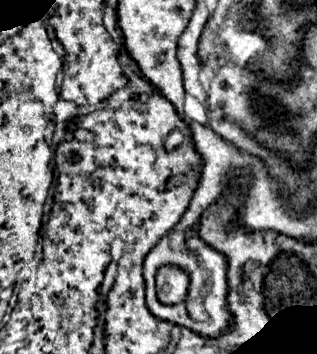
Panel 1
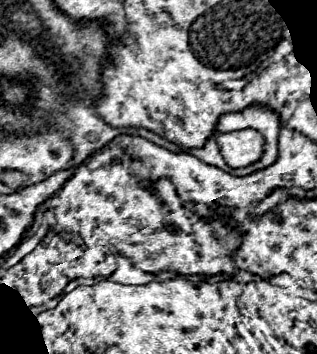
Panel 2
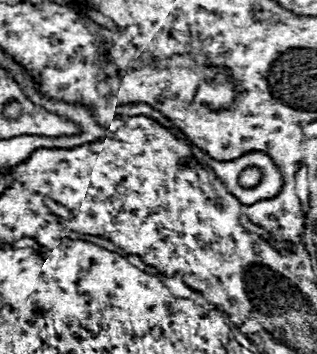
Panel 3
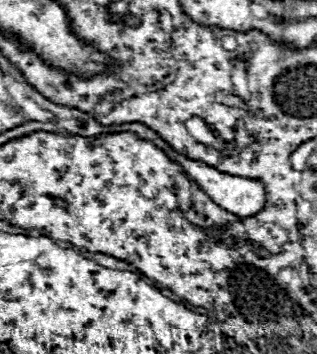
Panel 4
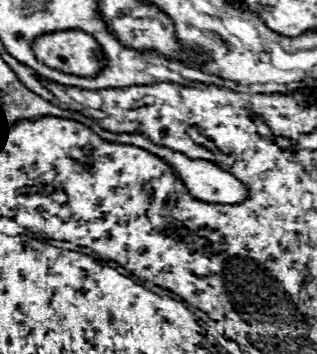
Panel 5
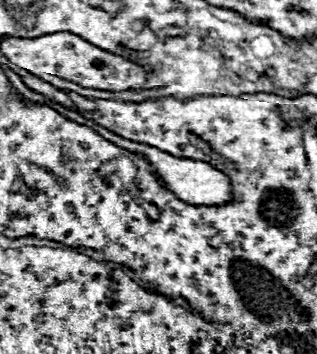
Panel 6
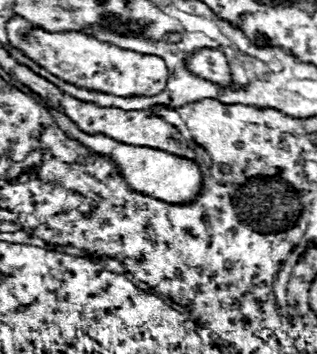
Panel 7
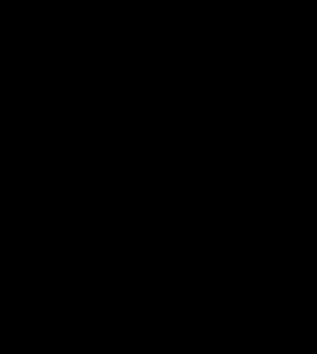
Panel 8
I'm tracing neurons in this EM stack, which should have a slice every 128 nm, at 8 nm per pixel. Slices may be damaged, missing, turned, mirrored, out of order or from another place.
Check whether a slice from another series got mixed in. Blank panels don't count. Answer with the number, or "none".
none

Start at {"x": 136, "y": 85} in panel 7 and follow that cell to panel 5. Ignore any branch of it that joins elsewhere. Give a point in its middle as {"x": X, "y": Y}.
{"x": 77, "y": 53}

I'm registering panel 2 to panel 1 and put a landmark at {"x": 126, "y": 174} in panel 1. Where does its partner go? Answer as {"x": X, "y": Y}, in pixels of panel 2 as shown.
{"x": 154, "y": 214}

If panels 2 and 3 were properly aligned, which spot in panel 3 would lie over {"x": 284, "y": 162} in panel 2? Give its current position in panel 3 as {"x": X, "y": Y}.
{"x": 284, "y": 210}

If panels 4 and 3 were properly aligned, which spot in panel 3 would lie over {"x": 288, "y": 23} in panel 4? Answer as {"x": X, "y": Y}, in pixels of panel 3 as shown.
{"x": 295, "y": 16}

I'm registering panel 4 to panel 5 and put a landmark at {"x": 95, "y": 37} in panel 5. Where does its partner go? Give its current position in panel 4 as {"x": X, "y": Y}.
{"x": 96, "y": 40}

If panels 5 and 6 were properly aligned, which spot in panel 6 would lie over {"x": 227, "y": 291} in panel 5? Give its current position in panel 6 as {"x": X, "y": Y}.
{"x": 237, "y": 293}

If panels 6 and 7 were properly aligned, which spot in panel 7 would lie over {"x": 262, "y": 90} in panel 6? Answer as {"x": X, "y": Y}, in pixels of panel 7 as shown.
{"x": 269, "y": 100}

